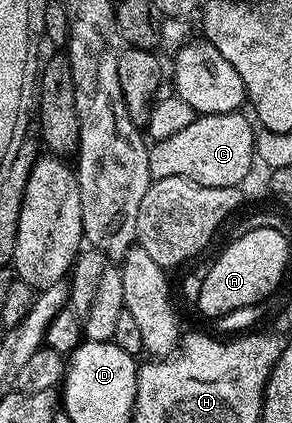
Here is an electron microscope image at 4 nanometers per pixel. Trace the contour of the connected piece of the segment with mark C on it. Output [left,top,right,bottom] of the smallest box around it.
[150,110,256,188]

